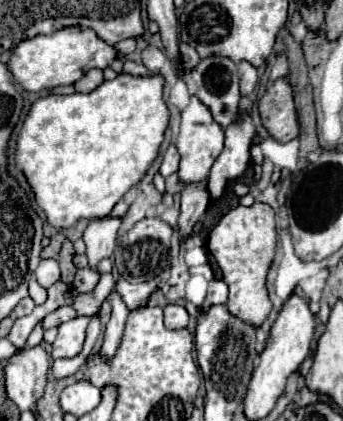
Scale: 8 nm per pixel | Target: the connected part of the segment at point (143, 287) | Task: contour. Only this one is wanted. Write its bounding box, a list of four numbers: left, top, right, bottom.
[115,277,159,311]

